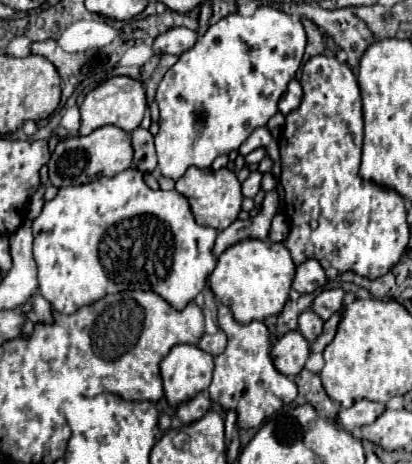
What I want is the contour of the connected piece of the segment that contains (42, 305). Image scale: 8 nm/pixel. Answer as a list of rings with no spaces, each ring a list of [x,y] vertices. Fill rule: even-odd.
[[[36,292],[36,294],[32,296],[32,304],[34,304],[34,310],[28,314],[28,318],[30,318],[32,322],[50,322],[52,306],[50,306],[50,302],[48,302],[40,292]]]

